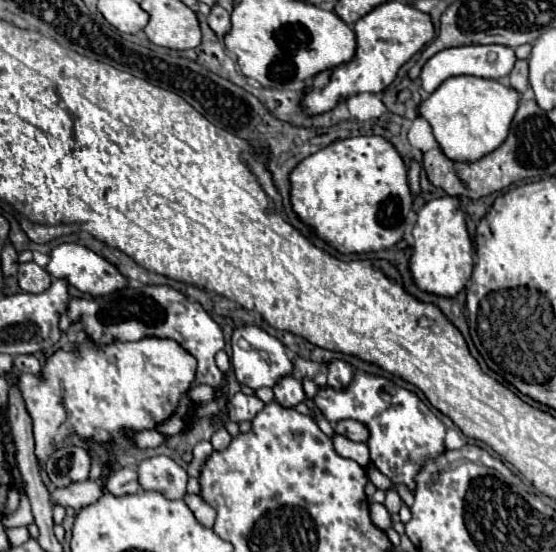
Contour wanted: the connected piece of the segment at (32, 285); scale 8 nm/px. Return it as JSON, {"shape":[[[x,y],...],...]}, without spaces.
{"shape":[[[35,261],[21,263],[17,279],[19,279],[19,287],[25,293],[41,293],[47,291],[51,285],[51,275],[45,269],[41,269]]]}

